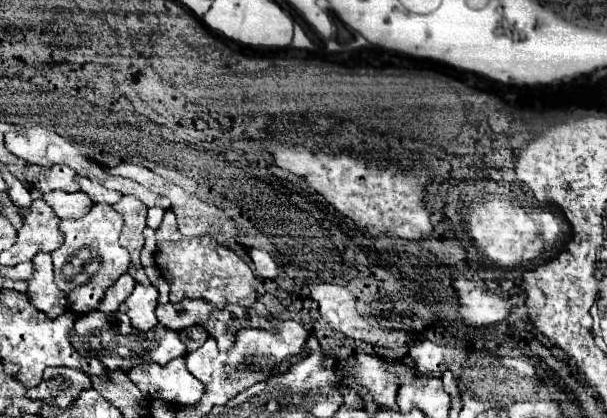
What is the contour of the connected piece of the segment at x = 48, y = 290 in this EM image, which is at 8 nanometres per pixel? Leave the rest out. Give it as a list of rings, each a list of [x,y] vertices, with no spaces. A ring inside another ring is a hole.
[[[38,253],[34,259],[34,275],[28,281],[28,295],[38,311],[46,313],[50,319],[70,311],[70,303],[64,293],[54,285],[54,267],[50,253]]]

